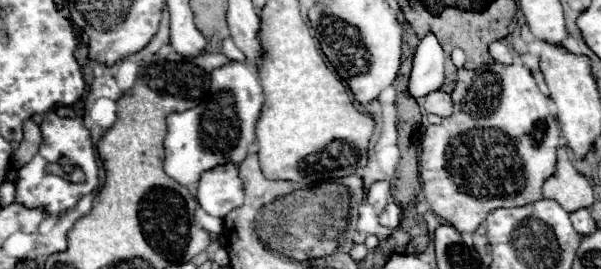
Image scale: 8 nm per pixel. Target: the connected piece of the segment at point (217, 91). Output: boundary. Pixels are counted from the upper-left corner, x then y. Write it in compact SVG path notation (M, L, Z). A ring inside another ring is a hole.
M228 62L212 72L212 106L192 108L168 116L168 136L164 140L164 170L178 184L196 190L200 176L214 166L240 164L256 142L256 122L264 104L264 92L256 70L244 62Z

